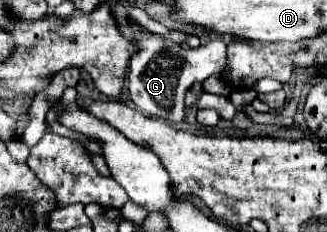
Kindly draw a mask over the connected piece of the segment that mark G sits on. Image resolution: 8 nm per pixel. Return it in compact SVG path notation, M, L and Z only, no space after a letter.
M130 20L130 26L140 36L140 42L138 42L140 50L130 60L130 74L128 74L130 100L136 104L136 108L142 114L150 118L162 118L172 124L184 122L188 118L186 102L184 102L186 90L198 80L206 80L212 74L222 74L224 66L228 64L226 44L222 40L212 40L198 48L182 48L172 40L144 34L132 20Z

